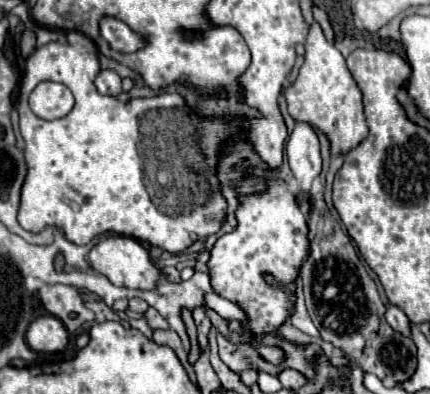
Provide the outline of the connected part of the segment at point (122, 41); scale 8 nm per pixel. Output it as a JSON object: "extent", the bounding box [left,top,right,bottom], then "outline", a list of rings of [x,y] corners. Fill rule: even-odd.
{"extent":[99,16,145,52],"outline":[[[103,16],[99,20],[99,26],[103,30],[105,40],[111,44],[111,48],[121,52],[137,52],[145,45],[145,36],[131,30],[123,20],[117,20],[113,16]]]}

